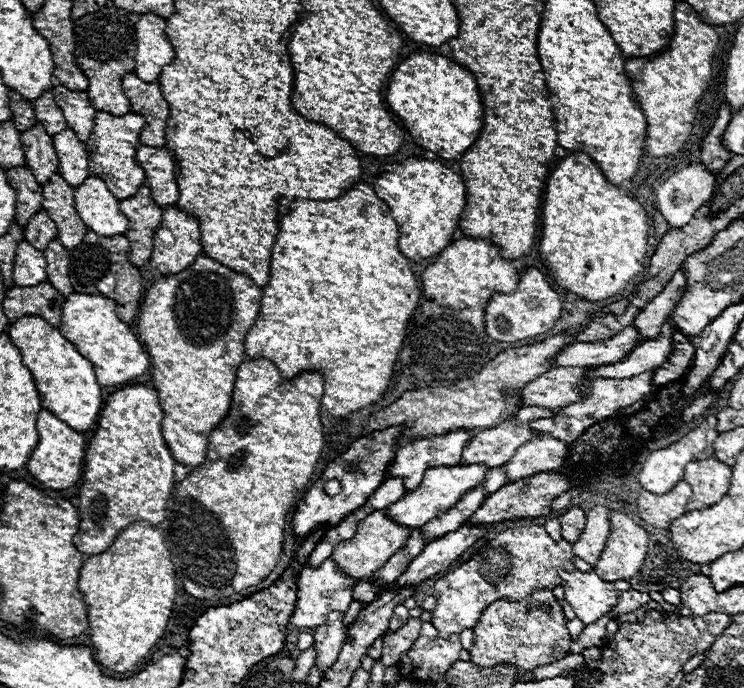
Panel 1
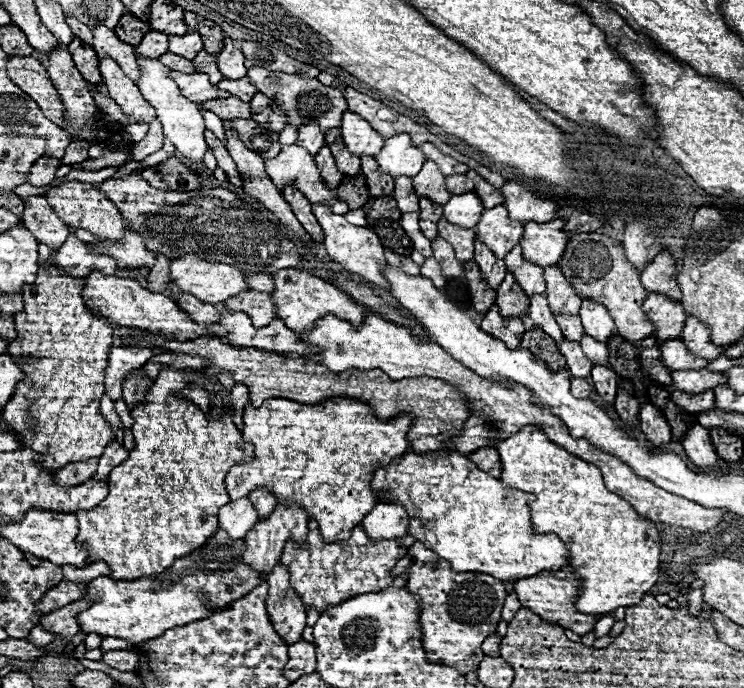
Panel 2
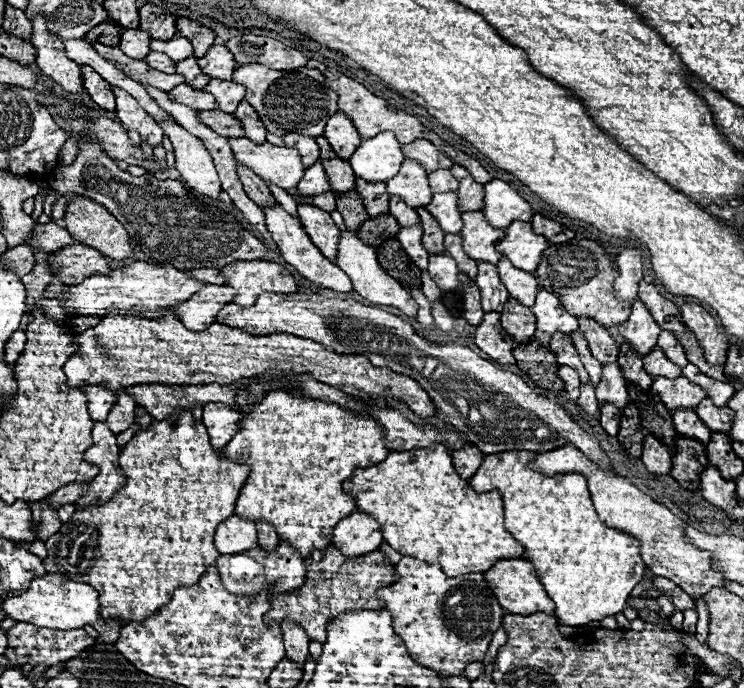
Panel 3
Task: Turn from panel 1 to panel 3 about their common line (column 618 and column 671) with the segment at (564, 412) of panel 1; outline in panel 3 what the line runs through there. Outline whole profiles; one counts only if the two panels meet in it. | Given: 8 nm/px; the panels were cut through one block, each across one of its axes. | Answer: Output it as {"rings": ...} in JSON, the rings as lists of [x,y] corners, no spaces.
{"rings":[[[656,376],[650,392],[654,396],[658,396],[666,404],[668,410],[696,408],[708,396],[700,386],[692,384],[684,376],[678,376],[676,380],[670,380],[670,378],[664,378],[664,376]]]}

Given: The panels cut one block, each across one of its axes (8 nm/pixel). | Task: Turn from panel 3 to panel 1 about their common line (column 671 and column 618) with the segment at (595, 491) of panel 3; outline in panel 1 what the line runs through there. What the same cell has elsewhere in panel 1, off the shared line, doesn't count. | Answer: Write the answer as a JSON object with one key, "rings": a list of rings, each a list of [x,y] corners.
{"rings":[[[610,510],[610,536],[594,568],[598,576],[602,576],[604,580],[630,580],[636,572],[640,572],[646,558],[646,548],[648,548],[648,532],[642,526],[638,526],[630,516]]]}

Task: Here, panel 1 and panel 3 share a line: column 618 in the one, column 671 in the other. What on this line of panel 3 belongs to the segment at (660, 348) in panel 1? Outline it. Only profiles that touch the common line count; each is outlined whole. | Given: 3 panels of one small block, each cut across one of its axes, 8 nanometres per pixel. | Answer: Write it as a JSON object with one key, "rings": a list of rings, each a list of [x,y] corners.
{"rings":[[[652,350],[644,356],[644,370],[650,376],[664,376],[664,378],[678,378],[682,374],[682,368],[672,364],[662,350]]]}

